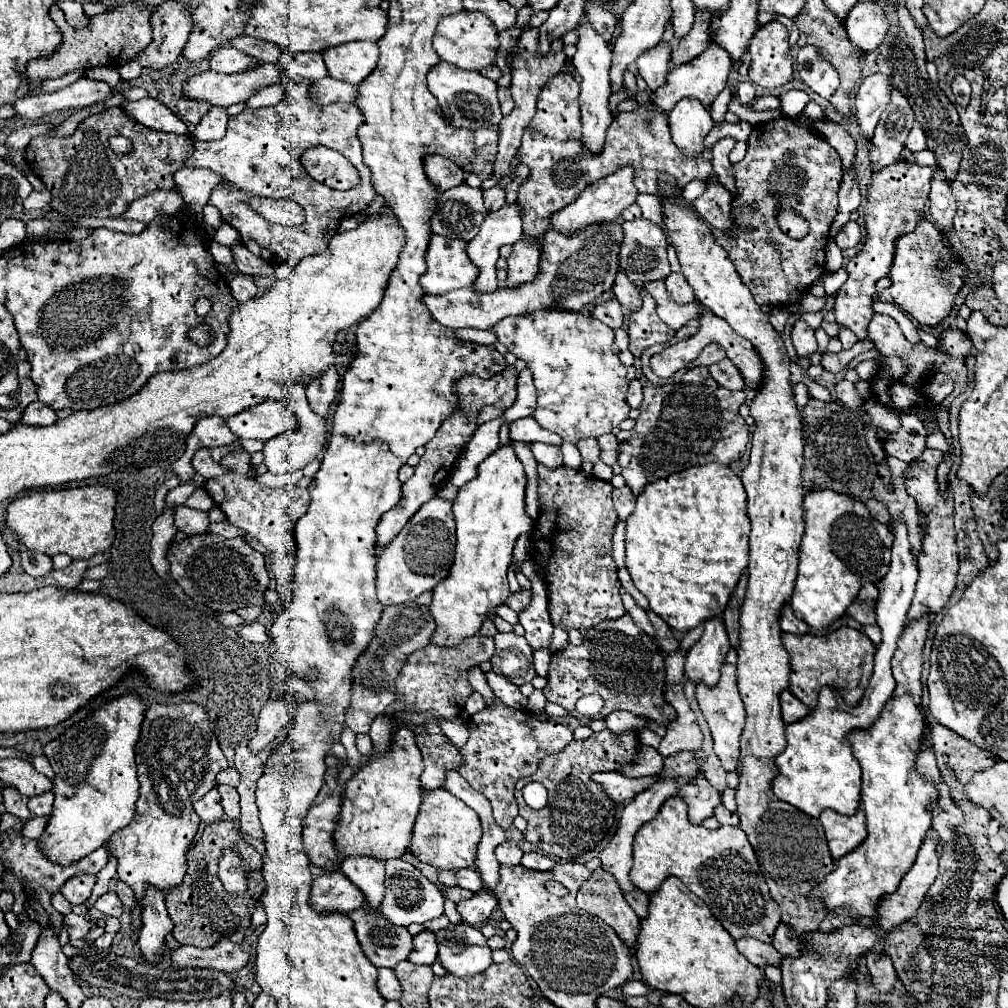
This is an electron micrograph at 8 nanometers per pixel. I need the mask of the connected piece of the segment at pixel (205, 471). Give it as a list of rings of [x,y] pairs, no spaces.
[[[199,449],[195,455],[193,455],[193,467],[199,475],[203,477],[215,477],[215,473],[225,473],[227,469],[219,463],[215,463],[211,459],[211,453],[209,449]]]

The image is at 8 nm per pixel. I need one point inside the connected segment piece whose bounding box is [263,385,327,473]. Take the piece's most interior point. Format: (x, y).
(290, 452)

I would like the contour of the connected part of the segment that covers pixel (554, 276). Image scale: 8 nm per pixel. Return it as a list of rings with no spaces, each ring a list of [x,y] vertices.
[[[593,223],[583,227],[577,235],[561,235],[561,231],[547,231],[543,237],[541,271],[533,283],[519,287],[499,287],[495,293],[477,295],[471,287],[455,289],[445,295],[425,295],[423,301],[433,319],[449,329],[493,329],[501,319],[509,315],[529,315],[535,311],[561,309],[583,311],[601,293],[613,287],[617,275],[617,251],[621,247],[621,223]]]

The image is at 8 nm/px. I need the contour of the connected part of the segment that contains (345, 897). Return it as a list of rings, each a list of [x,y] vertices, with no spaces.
[[[341,871],[317,877],[311,885],[309,901],[317,913],[349,913],[365,905],[361,891]]]

